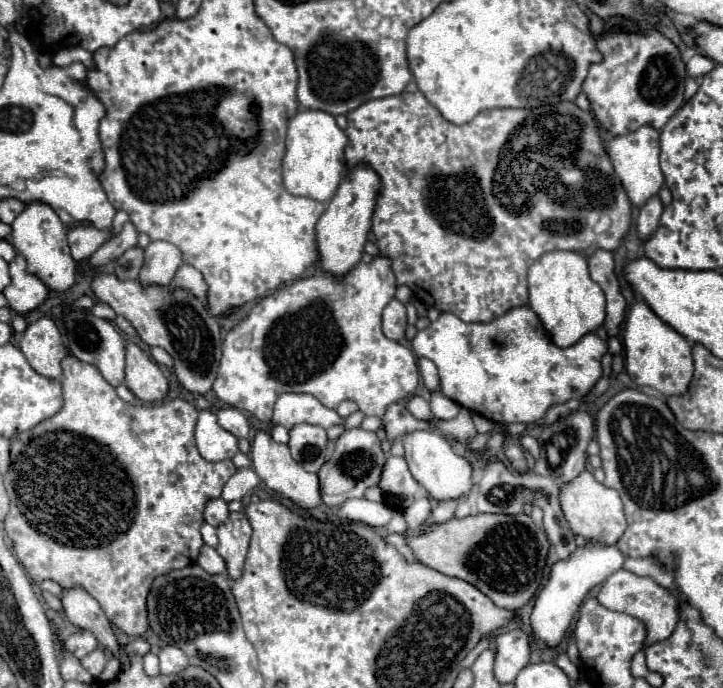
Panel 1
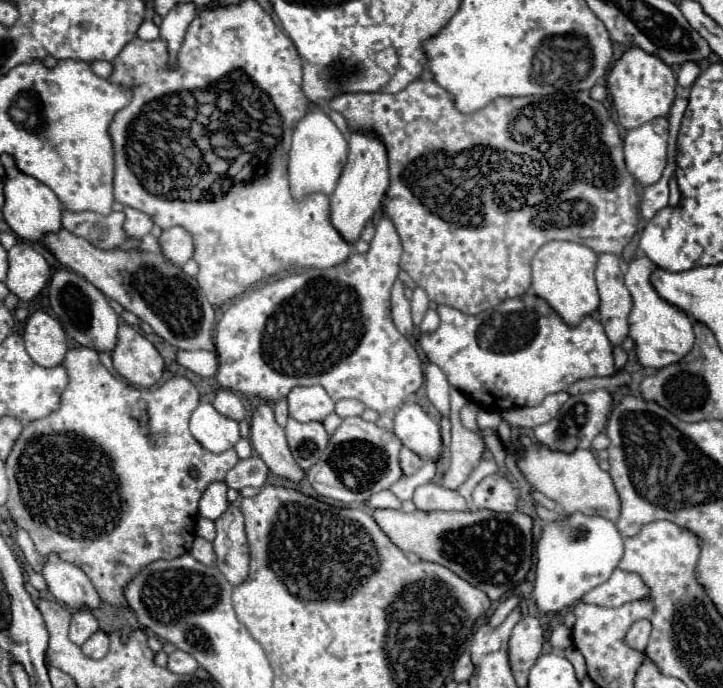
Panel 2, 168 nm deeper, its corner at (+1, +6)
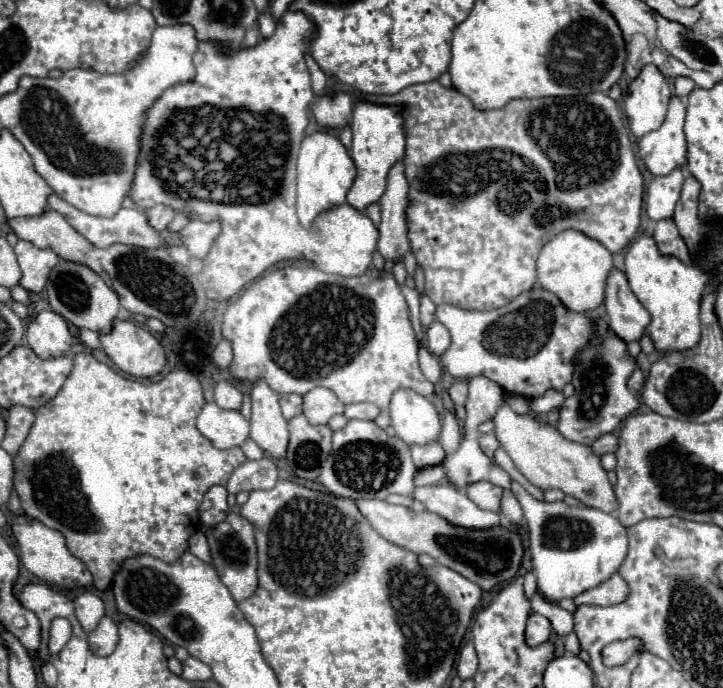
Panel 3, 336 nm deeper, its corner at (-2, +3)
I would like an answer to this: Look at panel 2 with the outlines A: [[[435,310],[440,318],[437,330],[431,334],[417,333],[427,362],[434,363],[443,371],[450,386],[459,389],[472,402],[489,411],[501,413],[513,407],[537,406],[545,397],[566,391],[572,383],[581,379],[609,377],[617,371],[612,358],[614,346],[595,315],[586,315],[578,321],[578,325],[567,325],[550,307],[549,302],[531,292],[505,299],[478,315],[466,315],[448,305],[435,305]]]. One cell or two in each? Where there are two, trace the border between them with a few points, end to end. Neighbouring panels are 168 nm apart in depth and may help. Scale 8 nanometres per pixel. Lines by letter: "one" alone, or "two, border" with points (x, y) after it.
A: one

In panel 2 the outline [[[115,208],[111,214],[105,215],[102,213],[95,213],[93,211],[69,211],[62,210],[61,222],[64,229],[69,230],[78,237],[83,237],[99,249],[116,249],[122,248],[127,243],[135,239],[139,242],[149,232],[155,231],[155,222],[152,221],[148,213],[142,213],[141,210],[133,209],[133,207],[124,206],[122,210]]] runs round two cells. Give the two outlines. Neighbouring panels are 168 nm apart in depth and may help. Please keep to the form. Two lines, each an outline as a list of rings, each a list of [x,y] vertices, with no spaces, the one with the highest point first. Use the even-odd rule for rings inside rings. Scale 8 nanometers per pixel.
[[[122,207],[126,220],[124,224],[125,232],[128,234],[129,242],[135,239],[139,242],[149,232],[155,231],[155,222],[152,221],[148,213],[142,213],[141,210],[133,209],[133,207]]]
[[[115,208],[105,215],[93,211],[62,210],[61,222],[64,229],[83,237],[99,249],[122,248],[129,243],[124,224],[124,211]]]

